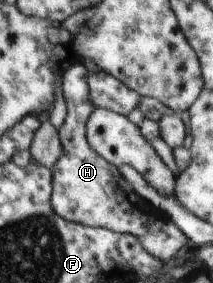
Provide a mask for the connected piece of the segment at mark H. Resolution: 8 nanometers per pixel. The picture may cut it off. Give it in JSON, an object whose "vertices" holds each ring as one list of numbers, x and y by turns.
{"vertices":[[84,63,73,66,64,76,64,80,65,94,69,104,69,118,67,118,63,128,60,130,65,148,64,157,57,163,55,168,52,168,55,178,52,203,56,213,70,221,86,224,93,228,108,228,123,234,134,234,137,238,141,238,143,246,146,246,155,258,160,258,166,263,169,260,173,260,181,252,181,248,185,248,187,245,193,246,191,238,189,238,188,234,185,234,185,231,170,215,160,208,154,207,149,199,140,194,134,183,124,174,123,168,109,162,105,156,101,156,93,148,92,143,89,142,88,125,97,106,95,106,95,102,91,98,90,72,87,70,87,66]]}

